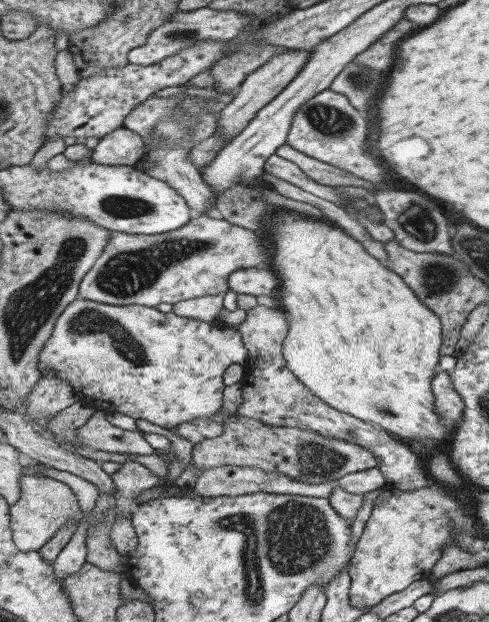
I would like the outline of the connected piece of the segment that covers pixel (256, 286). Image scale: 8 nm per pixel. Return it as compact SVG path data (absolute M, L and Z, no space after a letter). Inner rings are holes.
M240 268L230 272L226 282L228 289L232 289L236 294L249 294L252 296L270 296L275 298L280 283L277 274L266 269Z

